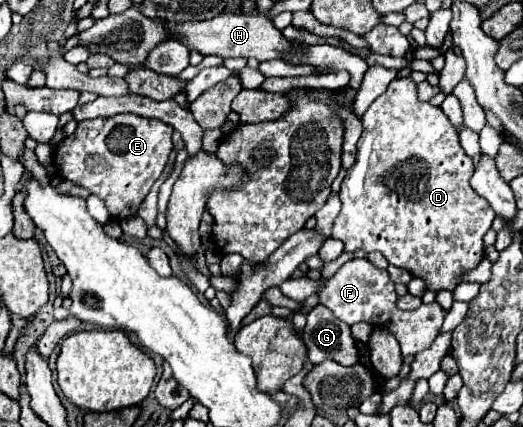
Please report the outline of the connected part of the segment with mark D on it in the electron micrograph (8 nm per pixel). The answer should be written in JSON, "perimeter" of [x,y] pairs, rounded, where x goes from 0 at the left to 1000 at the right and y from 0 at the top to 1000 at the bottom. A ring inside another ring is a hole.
{"perimeter":[[[780,180],[753,185],[700,255],[688,283],[696,307],[685,330],[681,377],[662,400],[650,438],[654,494],[639,518],[635,555],[650,560],[665,593],[727,588],[746,621],[780,630],[792,649],[807,649],[826,681],[864,681],[872,649],[922,611],[924,555],[948,508],[929,466],[899,438],[906,377],[883,349],[872,297],[841,251],[799,237],[795,194]]]}

